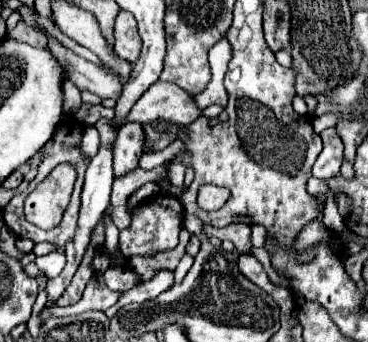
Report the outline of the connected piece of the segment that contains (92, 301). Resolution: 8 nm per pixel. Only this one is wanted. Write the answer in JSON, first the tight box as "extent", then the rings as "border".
{"extent":[39,274,121,322],"border":[[[95,274],[91,278],[91,284],[87,284],[87,290],[83,294],[83,298],[73,304],[73,306],[67,306],[67,308],[59,308],[59,306],[53,306],[51,310],[49,308],[43,308],[39,318],[41,322],[45,320],[45,316],[73,316],[73,314],[81,314],[85,310],[107,310],[109,306],[113,306],[117,300],[119,300],[121,292],[115,292],[115,290],[109,290],[101,278],[101,274]]]}

